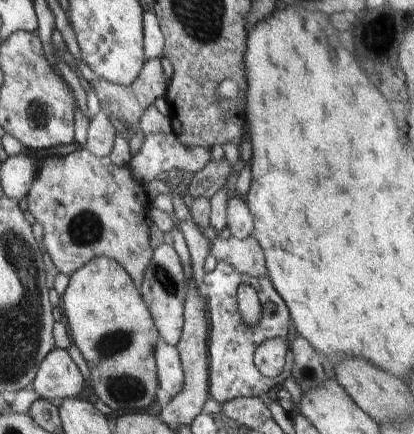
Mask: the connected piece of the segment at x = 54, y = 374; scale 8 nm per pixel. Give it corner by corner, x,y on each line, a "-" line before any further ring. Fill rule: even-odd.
55,348
41,362
30,388
35,391
37,399
54,403
67,398
78,397
81,389
83,389
83,383
85,383
83,376
67,350

